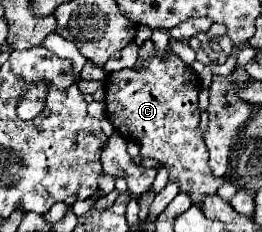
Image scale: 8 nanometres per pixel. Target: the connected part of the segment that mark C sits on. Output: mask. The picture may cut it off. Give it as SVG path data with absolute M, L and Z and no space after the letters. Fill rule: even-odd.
M149 40L141 50L135 68L123 68L117 72L107 74L105 78L105 110L111 120L111 124L117 128L117 132L133 140L141 146L141 158L155 158L169 170L169 180L177 180L179 188L189 194L189 198L199 204L203 196L213 196L221 184L227 182L227 178L215 178L209 168L209 152L203 142L203 136L199 134L199 78L197 74L179 58L179 56L165 56L159 58L153 50L153 42Z

